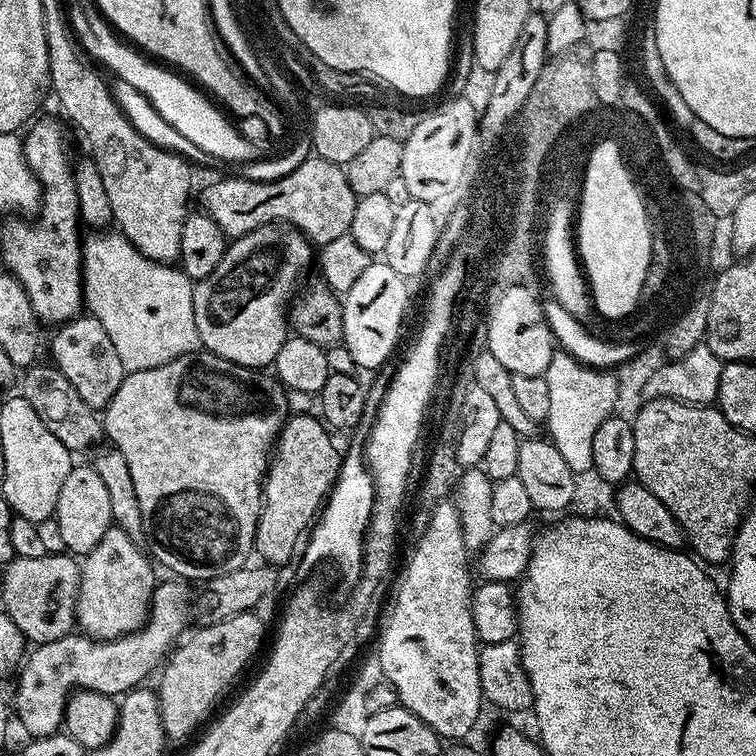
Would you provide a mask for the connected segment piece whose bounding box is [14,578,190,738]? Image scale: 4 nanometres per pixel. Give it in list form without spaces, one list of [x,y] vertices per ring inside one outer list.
[[[168,578],[165,584],[164,581],[157,583],[152,591],[148,621],[129,636],[120,636],[117,640],[94,640],[83,634],[69,634],[54,642],[35,645],[19,669],[16,700],[14,696],[14,716],[29,732],[27,735],[35,738],[61,731],[64,702],[73,690],[85,688],[120,698],[125,692],[141,687],[147,681],[144,679],[167,661],[174,645],[185,635],[188,612],[190,616],[188,588],[189,585],[179,578]]]

